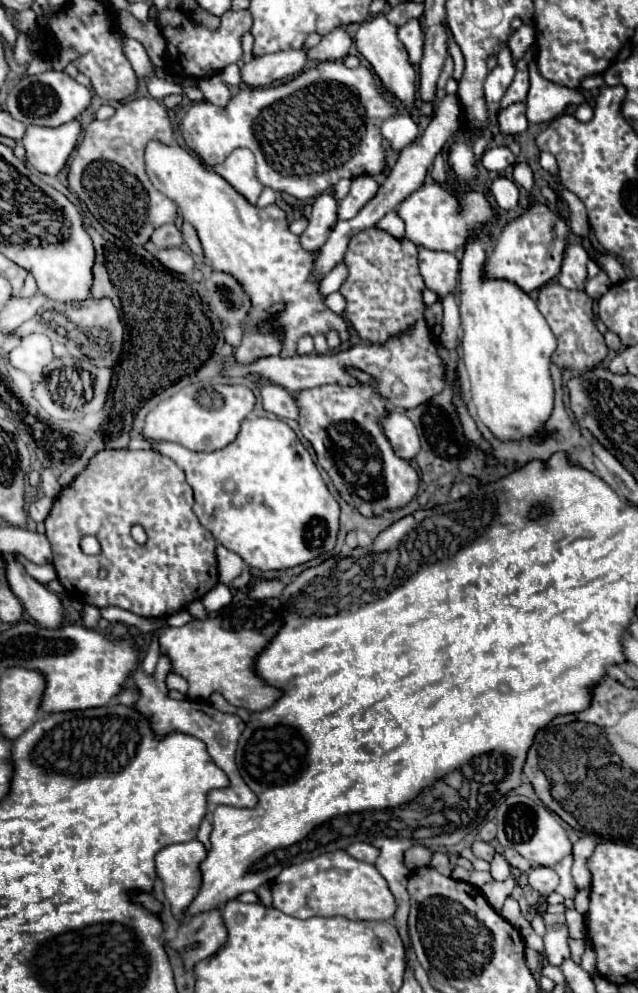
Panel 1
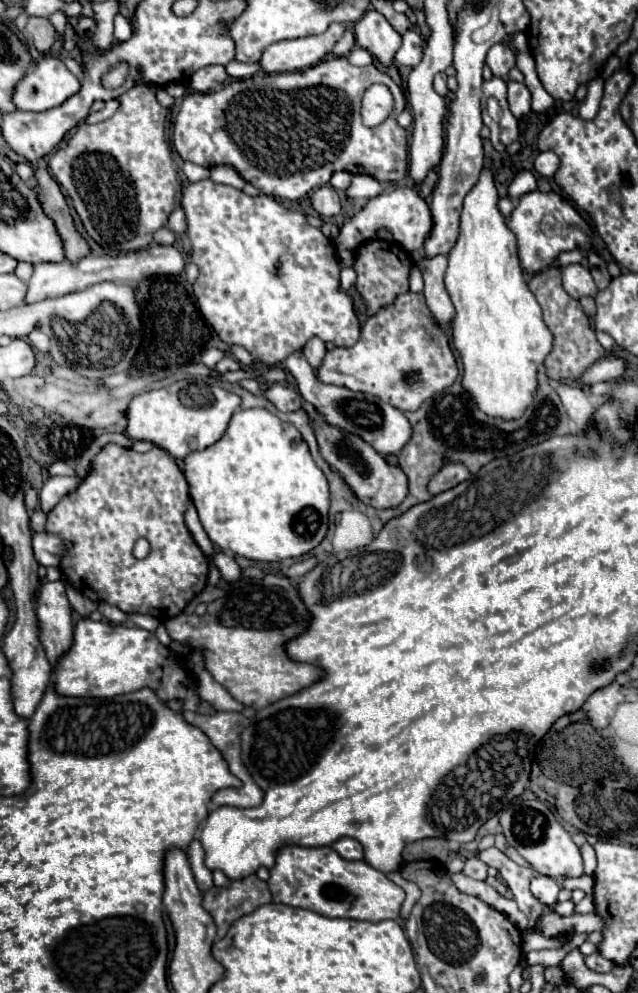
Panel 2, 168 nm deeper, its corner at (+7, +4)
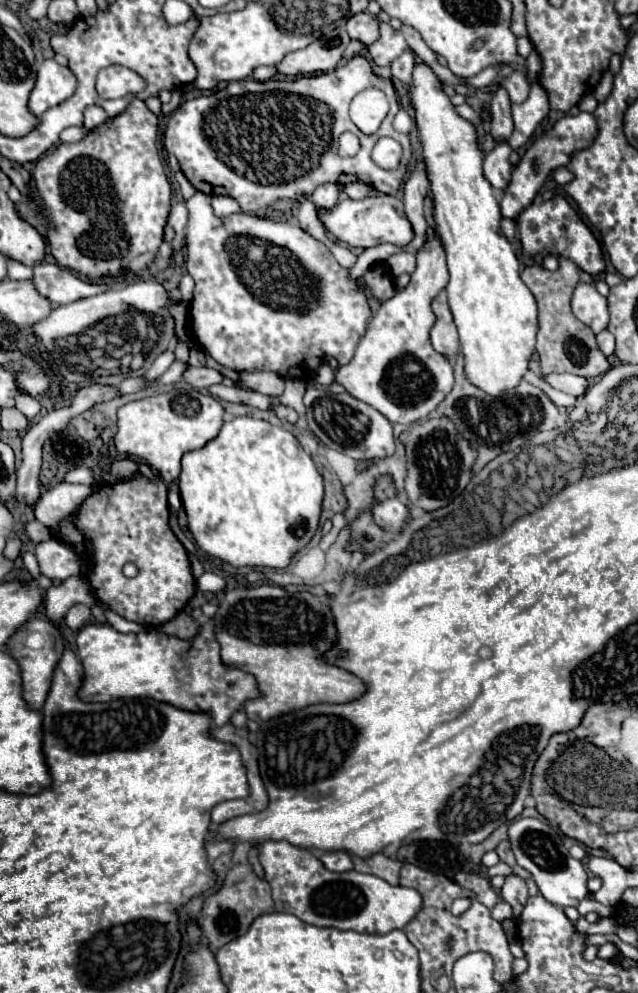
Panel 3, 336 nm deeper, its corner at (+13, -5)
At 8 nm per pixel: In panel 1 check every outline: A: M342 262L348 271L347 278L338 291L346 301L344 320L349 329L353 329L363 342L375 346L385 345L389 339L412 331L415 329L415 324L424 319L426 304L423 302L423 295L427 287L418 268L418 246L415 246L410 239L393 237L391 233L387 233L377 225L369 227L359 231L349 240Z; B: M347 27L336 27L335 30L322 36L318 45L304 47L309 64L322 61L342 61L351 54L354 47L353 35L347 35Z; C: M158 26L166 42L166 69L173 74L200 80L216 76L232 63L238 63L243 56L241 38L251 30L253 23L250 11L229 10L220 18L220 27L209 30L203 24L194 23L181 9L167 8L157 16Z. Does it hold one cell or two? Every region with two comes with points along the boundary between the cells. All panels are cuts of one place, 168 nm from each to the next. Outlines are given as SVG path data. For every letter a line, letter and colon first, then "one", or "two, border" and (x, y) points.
A: one
B: one
C: one

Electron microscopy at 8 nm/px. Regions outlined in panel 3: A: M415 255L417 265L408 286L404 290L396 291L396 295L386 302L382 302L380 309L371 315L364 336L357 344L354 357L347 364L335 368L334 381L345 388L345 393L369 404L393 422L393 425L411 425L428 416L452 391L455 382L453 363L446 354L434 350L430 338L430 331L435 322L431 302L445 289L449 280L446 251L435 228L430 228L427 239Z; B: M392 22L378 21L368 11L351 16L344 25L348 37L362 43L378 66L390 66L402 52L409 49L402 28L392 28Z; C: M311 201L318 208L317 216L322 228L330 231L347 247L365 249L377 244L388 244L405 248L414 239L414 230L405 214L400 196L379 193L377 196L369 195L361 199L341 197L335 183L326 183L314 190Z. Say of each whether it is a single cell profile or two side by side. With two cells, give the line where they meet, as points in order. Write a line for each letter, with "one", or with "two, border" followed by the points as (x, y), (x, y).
A: one
B: two, border (379, 21), (379, 36), (366, 47)
C: two, border (341, 197), (330, 209), (320, 209), (318, 211)

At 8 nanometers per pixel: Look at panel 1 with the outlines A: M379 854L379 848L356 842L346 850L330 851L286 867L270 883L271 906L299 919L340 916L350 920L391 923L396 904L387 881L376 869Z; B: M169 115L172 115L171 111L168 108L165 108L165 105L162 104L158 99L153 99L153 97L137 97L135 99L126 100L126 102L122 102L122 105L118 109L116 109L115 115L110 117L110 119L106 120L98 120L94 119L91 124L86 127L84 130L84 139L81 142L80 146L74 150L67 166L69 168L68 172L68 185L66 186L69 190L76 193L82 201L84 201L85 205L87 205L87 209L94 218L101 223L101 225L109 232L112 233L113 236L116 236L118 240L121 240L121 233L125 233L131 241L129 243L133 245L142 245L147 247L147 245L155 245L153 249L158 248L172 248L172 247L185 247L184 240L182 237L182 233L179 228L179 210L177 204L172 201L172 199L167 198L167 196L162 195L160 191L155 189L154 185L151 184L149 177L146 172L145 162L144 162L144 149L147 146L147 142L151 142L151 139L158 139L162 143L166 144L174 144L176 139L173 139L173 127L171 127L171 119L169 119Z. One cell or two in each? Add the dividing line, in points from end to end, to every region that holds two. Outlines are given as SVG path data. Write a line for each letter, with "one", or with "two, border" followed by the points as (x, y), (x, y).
A: two, border (346, 850), (348, 854), (355, 858), (374, 865)
B: two, border (177, 223), (169, 222), (160, 225), (150, 235), (150, 242)

